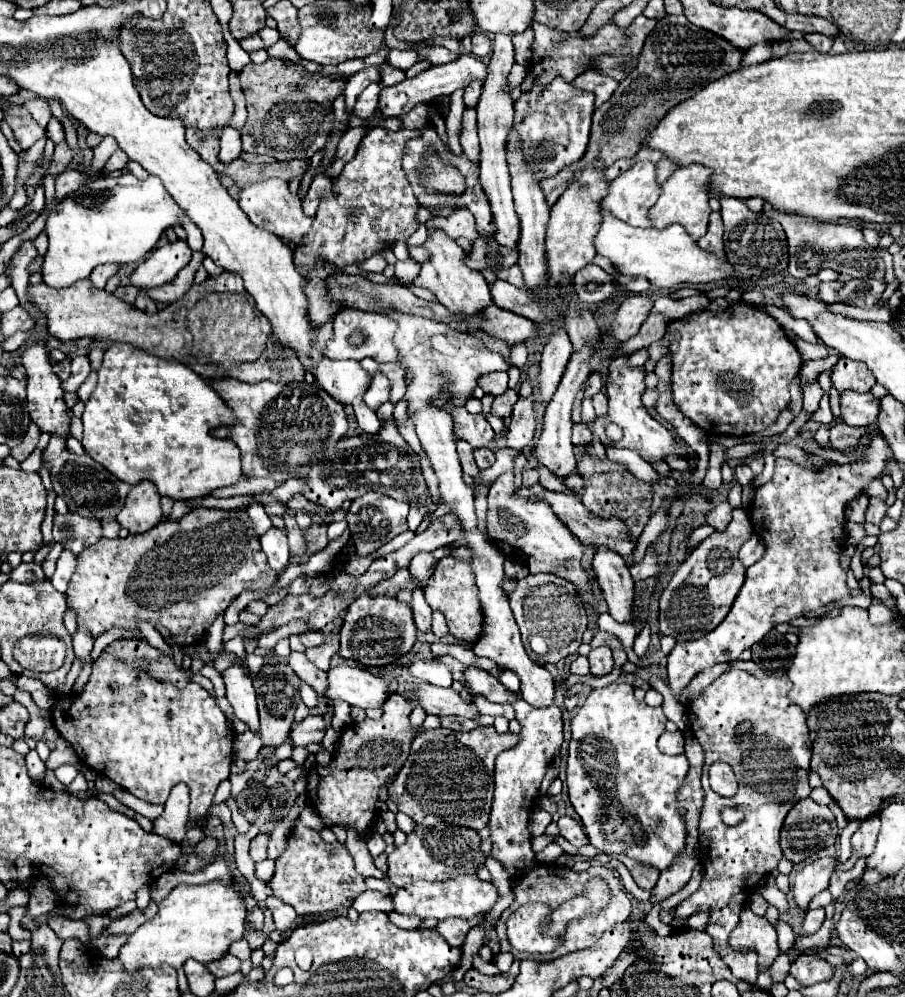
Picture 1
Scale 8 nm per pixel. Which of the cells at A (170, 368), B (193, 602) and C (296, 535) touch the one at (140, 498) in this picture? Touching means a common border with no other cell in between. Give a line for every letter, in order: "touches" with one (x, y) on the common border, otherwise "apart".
A: touches (152, 483)
B: touches (146, 531)
C: apart

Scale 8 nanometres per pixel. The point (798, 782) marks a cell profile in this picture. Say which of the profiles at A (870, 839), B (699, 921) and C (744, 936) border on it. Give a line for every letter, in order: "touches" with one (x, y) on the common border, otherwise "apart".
A: apart
B: touches (702, 910)
C: touches (743, 948)

